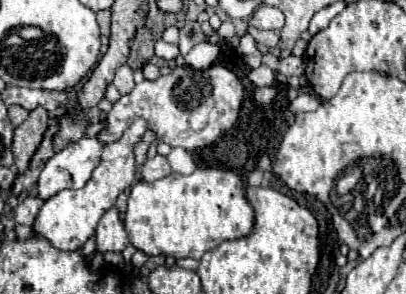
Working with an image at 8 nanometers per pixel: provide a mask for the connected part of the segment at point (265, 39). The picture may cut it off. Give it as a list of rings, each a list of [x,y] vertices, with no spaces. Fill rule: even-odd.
[[[248,27],[248,33],[258,41],[258,43],[262,43],[262,45],[266,45],[266,47],[278,47],[278,43],[280,43],[280,35],[276,33],[276,31],[262,31],[262,29],[256,29],[256,27]]]

